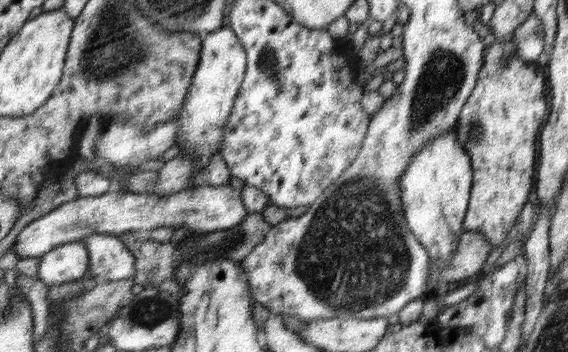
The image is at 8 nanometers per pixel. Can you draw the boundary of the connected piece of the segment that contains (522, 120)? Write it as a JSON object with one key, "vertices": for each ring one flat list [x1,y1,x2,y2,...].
{"vertices":[[512,39,495,40,485,48,483,68,469,98,465,101,461,114,454,126,459,145,469,153,473,169,473,187,462,228,481,234,495,249,518,223,521,211,528,203,533,190,535,176,535,138,539,134,541,122,547,112,545,98,545,76,541,65,536,61,525,61,519,58]]}

